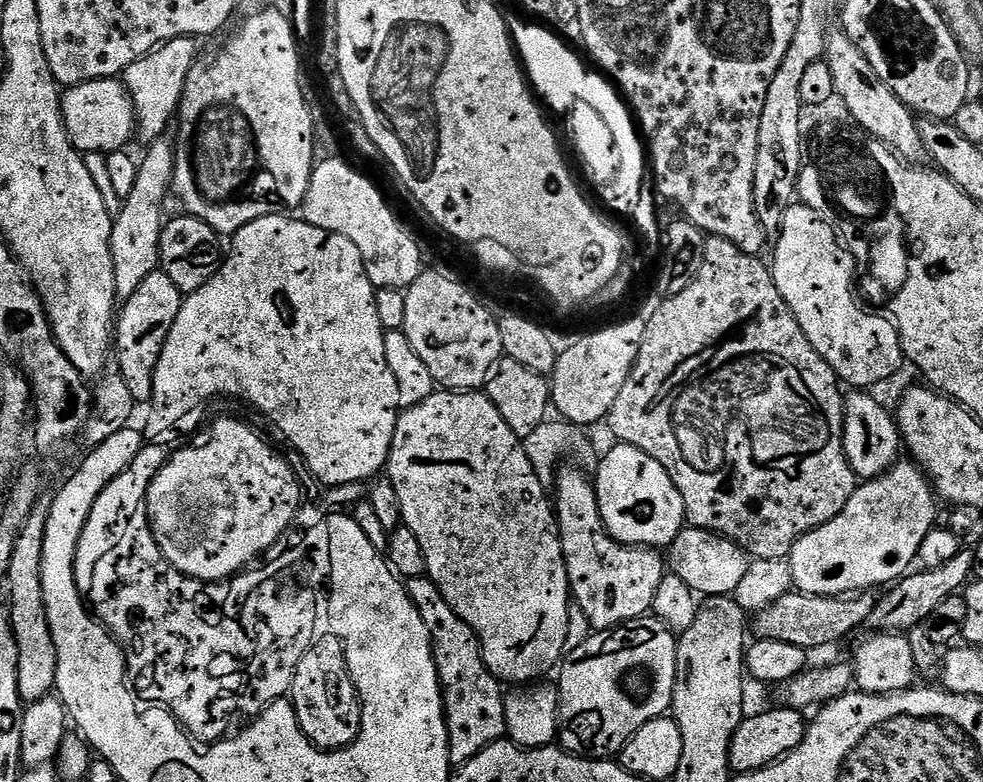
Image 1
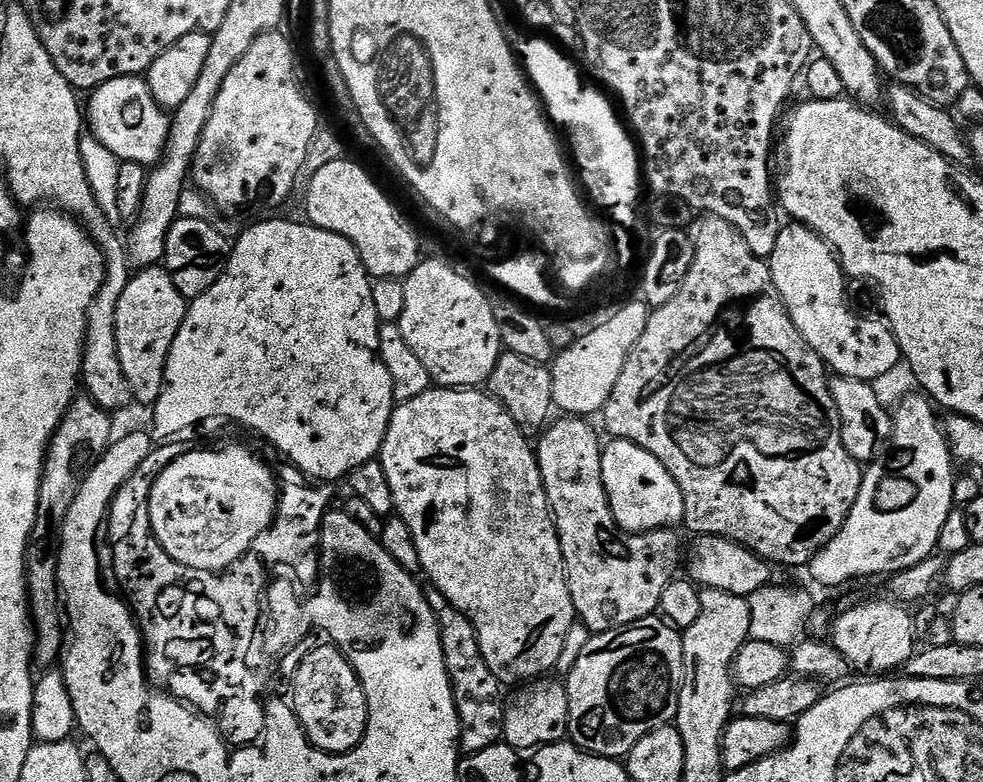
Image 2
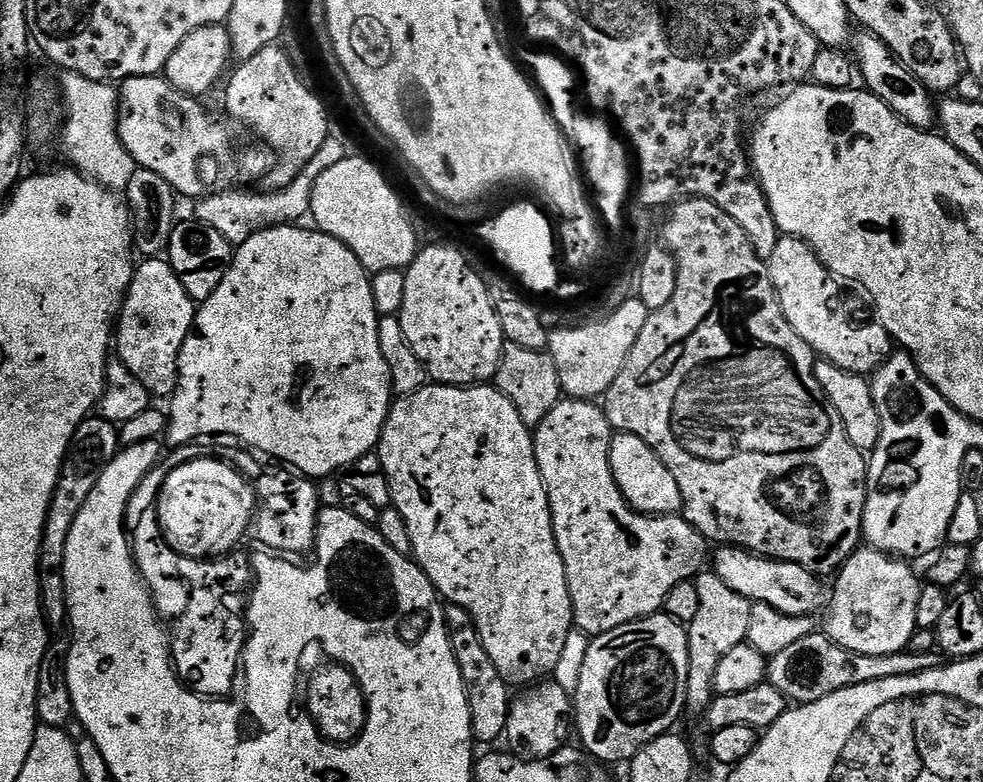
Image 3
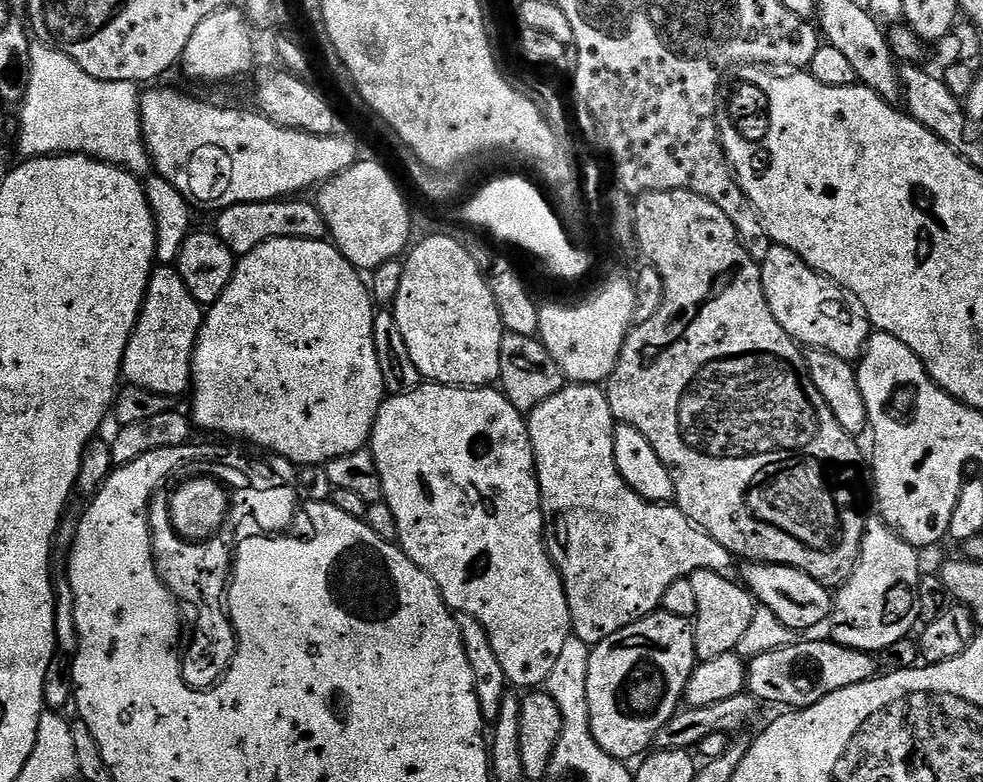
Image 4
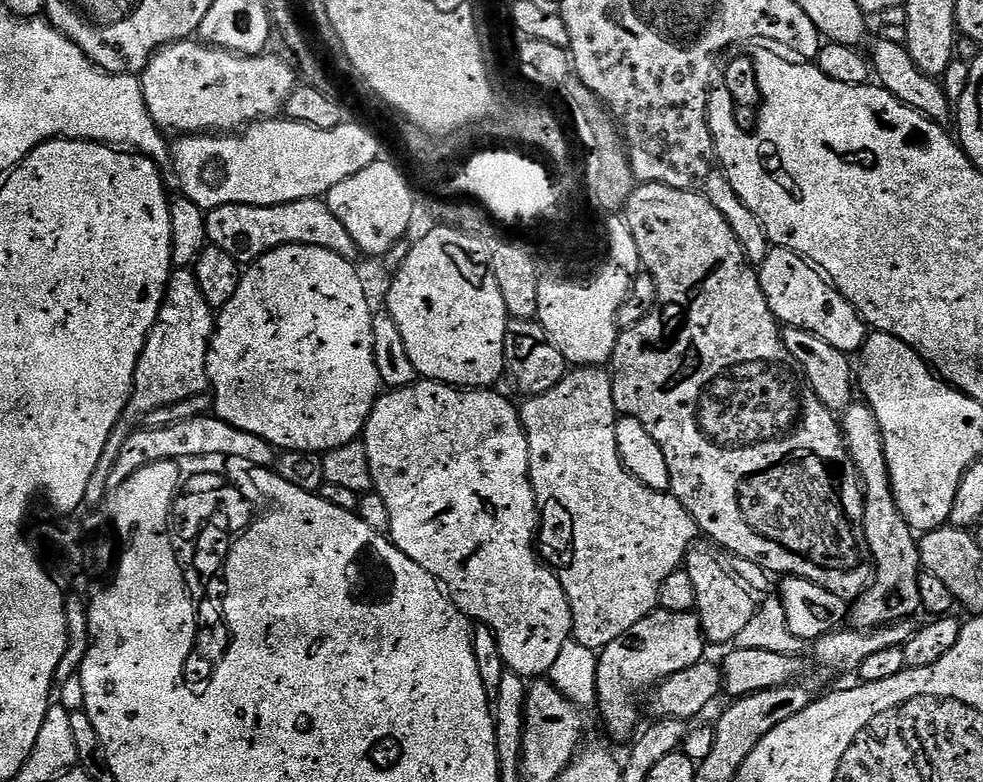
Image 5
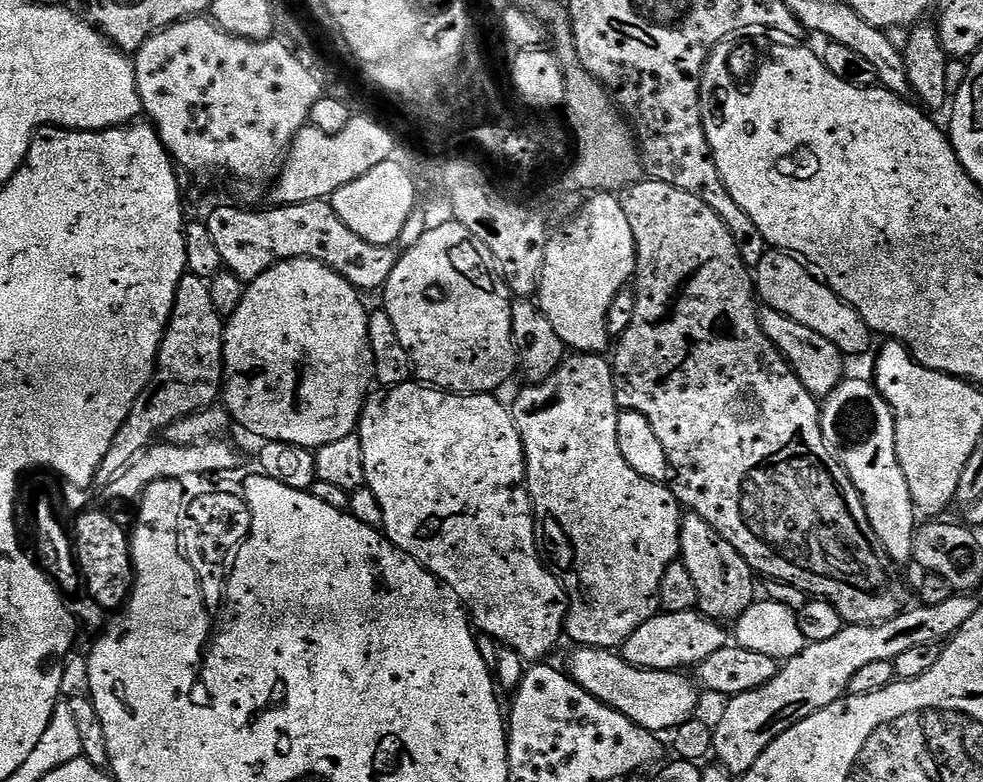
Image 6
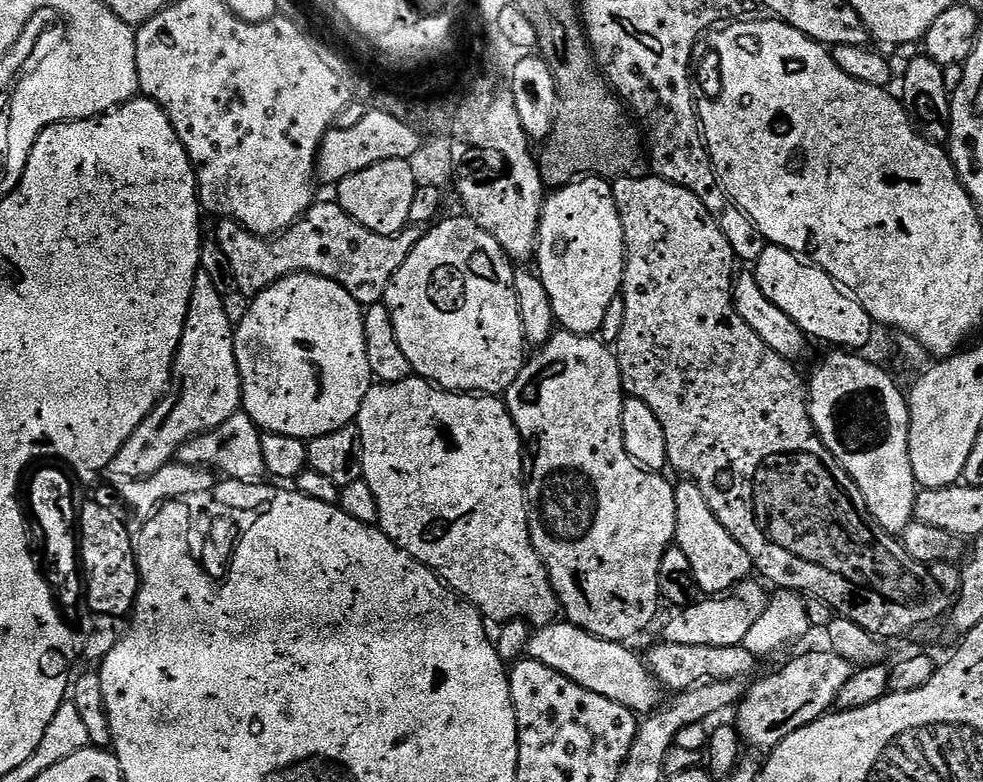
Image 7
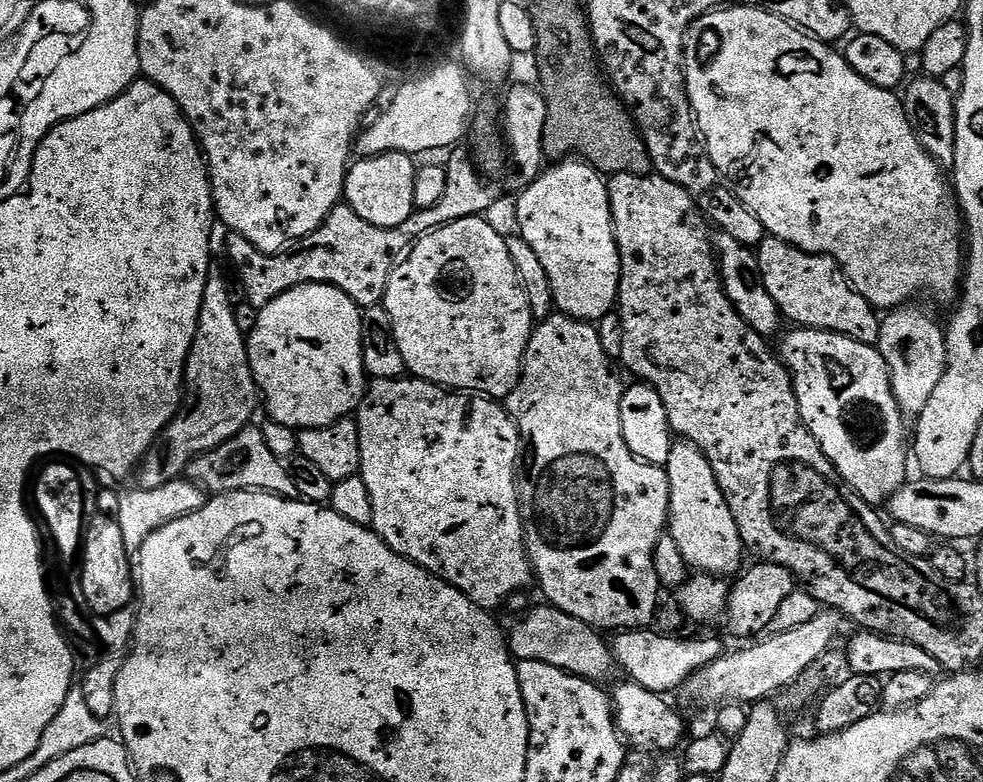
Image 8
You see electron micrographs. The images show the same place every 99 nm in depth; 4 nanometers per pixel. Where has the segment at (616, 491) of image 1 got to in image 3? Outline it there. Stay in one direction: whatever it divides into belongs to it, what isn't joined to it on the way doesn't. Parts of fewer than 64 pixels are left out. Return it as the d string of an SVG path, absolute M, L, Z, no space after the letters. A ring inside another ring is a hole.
M616 432L610 446L610 470L614 474L614 482L618 482L618 490L626 498L626 502L635 512L645 516L671 516L679 513L684 507L682 490L678 490L678 482L674 482L674 474L666 470L666 466L634 434Z

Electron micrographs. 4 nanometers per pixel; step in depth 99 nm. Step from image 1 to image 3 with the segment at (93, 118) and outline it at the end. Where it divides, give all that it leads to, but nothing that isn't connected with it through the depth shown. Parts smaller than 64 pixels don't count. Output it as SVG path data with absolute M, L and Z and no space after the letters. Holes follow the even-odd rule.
M163 75L139 76L123 81L118 92L118 103L120 137L126 150L130 150L136 165L146 170L154 170L154 174L162 174L162 178L166 178L166 182L170 182L172 189L181 197L201 198L214 193L221 187L220 179L231 172L234 179L241 180L241 185L248 186L251 180L263 181L272 169L274 156L267 147L256 146L260 148L244 148L241 152L236 152L235 146L232 145L231 130L222 121L215 120L200 105L203 103L197 97L178 91Z

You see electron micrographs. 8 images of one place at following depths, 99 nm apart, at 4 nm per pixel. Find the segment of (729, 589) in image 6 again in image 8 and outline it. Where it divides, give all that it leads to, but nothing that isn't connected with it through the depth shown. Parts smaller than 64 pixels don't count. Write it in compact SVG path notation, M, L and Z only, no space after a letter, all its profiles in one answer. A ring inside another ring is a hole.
M687 442L673 443L666 465L670 502L668 503L668 524L682 558L686 558L689 569L700 574L721 578L735 577L741 571L746 549L740 536L738 522L726 506L726 498L714 478L714 472L700 448Z

